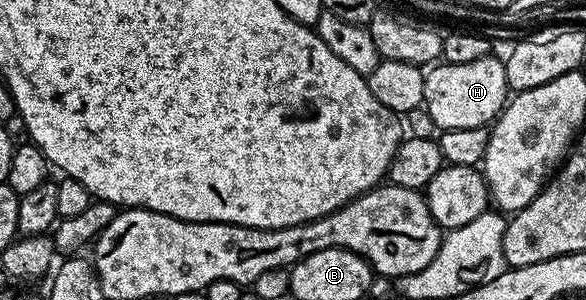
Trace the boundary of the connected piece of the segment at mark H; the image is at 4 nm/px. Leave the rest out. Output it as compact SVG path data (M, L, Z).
M492 54L485 58L477 58L477 62L461 62L449 64L436 63L428 67L425 72L425 94L423 95L423 108L427 116L436 124L436 129L465 130L466 128L482 128L490 125L503 111L508 99L507 66L498 55Z

